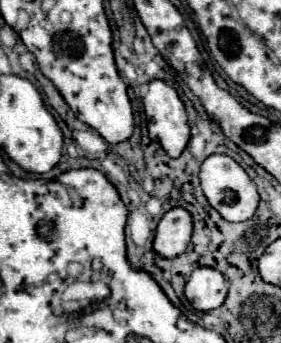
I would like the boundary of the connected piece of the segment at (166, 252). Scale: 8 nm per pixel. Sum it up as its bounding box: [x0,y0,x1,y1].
[154,208,192,258]

